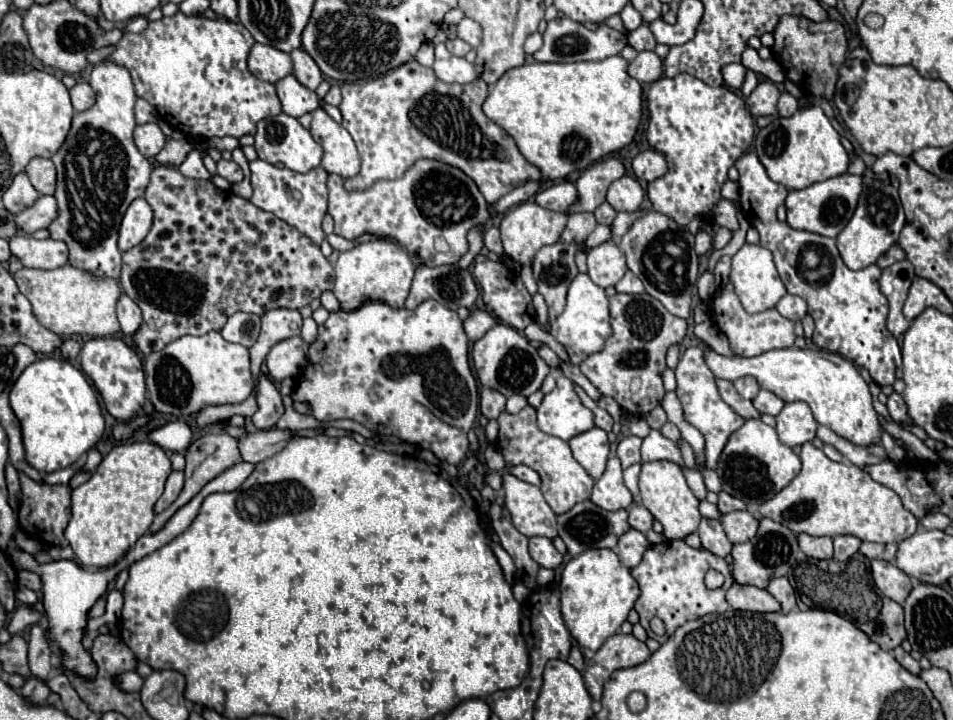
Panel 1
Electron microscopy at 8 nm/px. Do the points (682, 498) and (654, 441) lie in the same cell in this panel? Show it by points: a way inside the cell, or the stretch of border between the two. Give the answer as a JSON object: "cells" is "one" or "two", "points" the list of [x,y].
{"cells":"two","points":[[642,462],[648,463],[653,461],[672,461],[673,463],[680,465],[682,468]]}

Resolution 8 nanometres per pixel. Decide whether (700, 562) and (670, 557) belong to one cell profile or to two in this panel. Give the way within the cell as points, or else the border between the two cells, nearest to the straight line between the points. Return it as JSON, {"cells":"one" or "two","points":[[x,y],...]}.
{"cells":"one","points":[[692,567]]}

